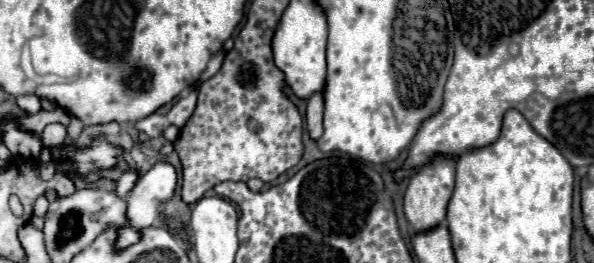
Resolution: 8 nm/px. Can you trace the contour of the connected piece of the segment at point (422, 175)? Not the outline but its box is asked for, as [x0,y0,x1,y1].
[404,157,456,233]

